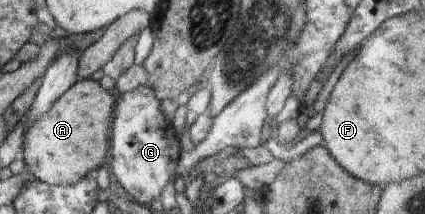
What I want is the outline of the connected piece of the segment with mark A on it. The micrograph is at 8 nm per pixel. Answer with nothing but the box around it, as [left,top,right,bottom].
[21,79,113,185]

